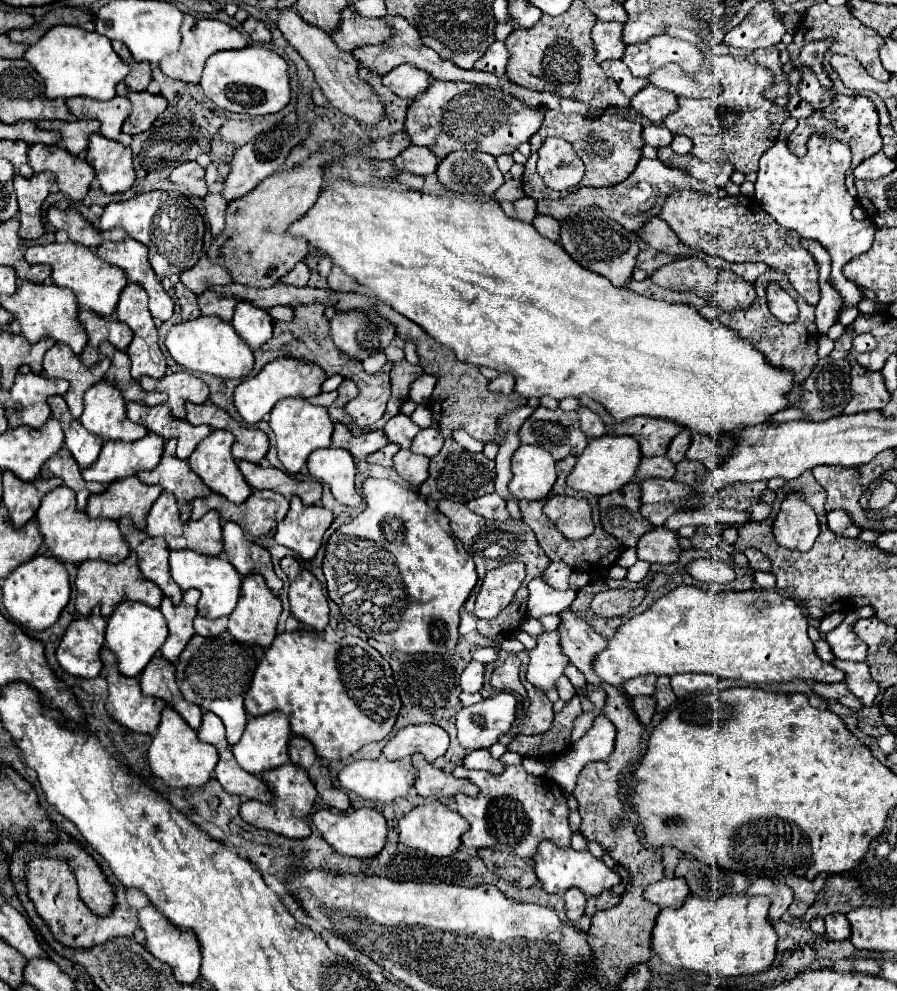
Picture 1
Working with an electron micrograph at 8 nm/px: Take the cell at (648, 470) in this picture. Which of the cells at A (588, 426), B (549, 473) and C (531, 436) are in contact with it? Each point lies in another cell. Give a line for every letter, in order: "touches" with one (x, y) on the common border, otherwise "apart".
A: apart
B: apart
C: apart

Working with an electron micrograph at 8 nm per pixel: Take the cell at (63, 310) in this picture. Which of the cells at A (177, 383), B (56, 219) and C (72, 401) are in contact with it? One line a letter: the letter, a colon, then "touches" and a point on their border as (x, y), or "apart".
A: apart
B: apart
C: touches (68, 347)

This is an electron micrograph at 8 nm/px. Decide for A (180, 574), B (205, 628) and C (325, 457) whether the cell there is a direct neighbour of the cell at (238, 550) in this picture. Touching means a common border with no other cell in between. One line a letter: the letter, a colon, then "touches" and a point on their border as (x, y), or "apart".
A: touches (231, 565)
B: apart
C: apart

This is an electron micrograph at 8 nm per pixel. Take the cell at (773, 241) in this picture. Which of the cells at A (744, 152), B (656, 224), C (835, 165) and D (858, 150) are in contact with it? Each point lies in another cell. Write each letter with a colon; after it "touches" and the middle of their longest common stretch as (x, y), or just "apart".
A: apart
B: touches (675, 233)
C: touches (774, 219)
D: apart

